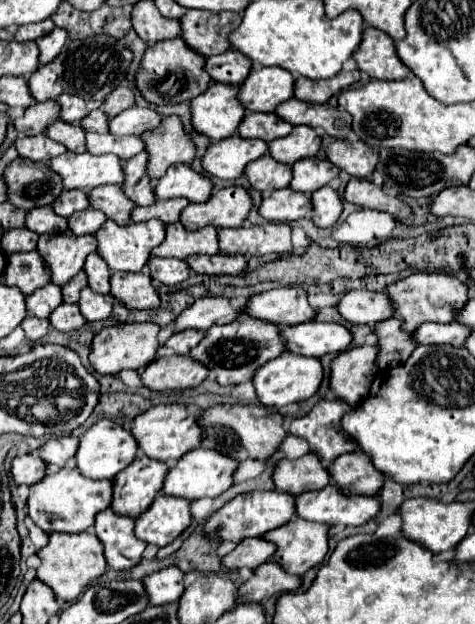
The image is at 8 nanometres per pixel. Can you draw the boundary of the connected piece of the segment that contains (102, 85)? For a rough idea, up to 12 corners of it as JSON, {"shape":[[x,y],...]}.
{"shape":[[73,40],[29,78],[33,100],[79,124],[123,82],[133,54]]}

